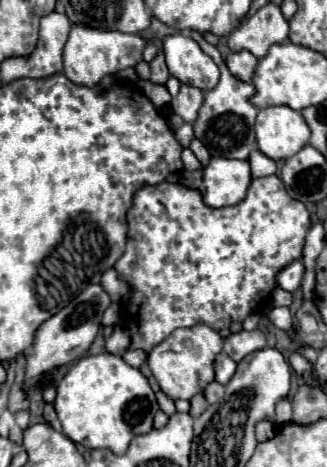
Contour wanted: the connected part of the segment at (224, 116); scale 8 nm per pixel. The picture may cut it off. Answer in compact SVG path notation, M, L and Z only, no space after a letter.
M190 33L198 43L200 47L214 59L214 63L220 67L220 81L214 89L210 91L204 91L204 103L198 111L198 117L194 121L194 137L200 139L206 149L210 151L212 157L248 157L252 149L256 149L256 139L254 139L254 119L256 119L256 113L258 109L250 103L250 97L254 93L254 87L252 83L244 83L240 79L236 79L224 59L220 57L218 49L210 43L204 41L204 37L200 33Z

